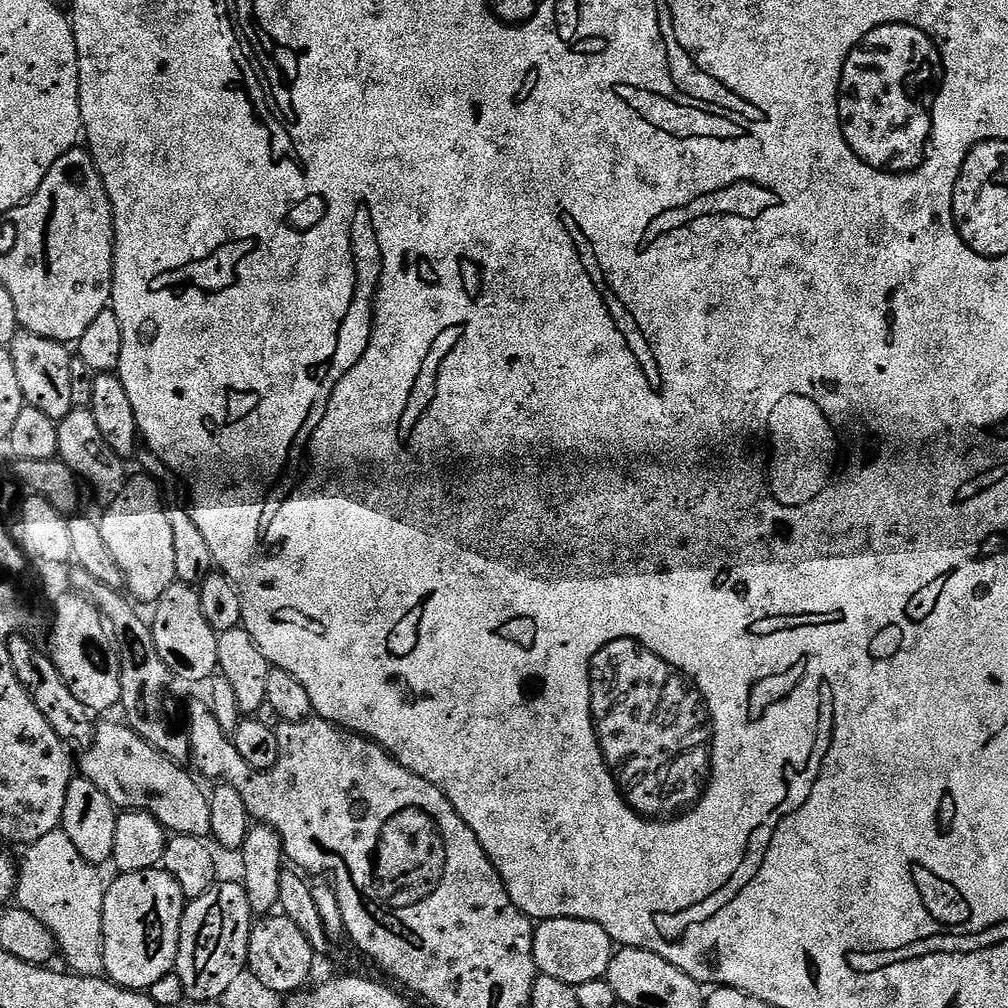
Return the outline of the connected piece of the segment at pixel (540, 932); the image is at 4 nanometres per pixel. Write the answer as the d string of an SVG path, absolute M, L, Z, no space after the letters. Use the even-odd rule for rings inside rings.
M554 918L542 920L535 925L532 933L534 942L534 962L541 976L558 978L558 982L578 985L582 982L594 982L607 977L609 963L616 948L614 942L602 926L589 920L574 918Z

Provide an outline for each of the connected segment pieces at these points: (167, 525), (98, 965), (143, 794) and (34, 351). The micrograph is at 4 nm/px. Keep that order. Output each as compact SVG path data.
M147 474L139 475L133 475L125 483L124 489L109 503L112 505L104 520L99 521L99 526L110 554L121 568L131 599L141 605L152 606L162 594L166 594L171 584L177 583L174 570L173 513L168 512L164 505L164 496L156 485L159 483Z
M62 830L46 834L46 838L38 838L38 842L27 845L23 849L24 861L21 859L16 873L15 903L22 910L34 914L38 922L42 922L52 932L56 940L59 955L69 969L77 976L98 976L104 970L104 935L102 934L102 906L104 905L104 889L106 880L100 877L101 869L97 865L86 862L74 842Z
M97 723L92 745L81 755L84 756L81 760L79 757L79 775L94 782L117 809L149 812L172 834L207 837L211 833L209 793L200 789L201 781L164 752L154 750L127 723L119 723Z
M19 331L12 339L10 351L14 358L14 374L22 390L25 405L34 410L42 410L46 418L57 422L66 418L74 407L70 398L70 366L73 353L63 344L50 338L42 338L33 332Z

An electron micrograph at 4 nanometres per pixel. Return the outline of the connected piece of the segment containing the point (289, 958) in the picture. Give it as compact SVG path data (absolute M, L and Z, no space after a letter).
M269 914L252 925L248 943L247 971L253 972L269 990L279 994L299 993L312 976L312 963L318 960L312 951L310 938L283 914Z

